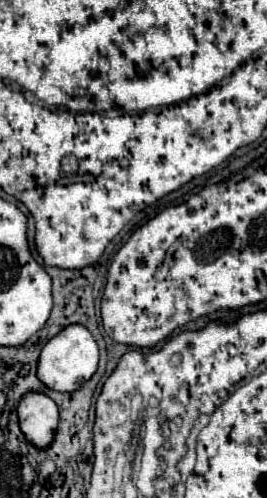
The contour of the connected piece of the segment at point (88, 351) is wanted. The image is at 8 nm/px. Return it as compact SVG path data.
M72 324L66 326L66 330L62 330L60 334L56 334L40 352L40 360L38 360L38 378L50 386L50 390L56 392L74 392L78 390L84 382L88 382L92 378L92 374L98 368L98 346L92 338L92 334L80 326L80 324Z

